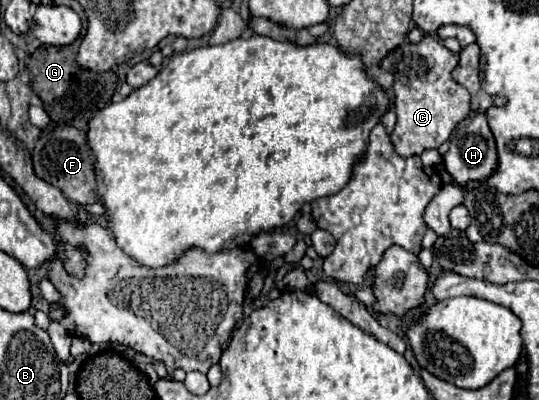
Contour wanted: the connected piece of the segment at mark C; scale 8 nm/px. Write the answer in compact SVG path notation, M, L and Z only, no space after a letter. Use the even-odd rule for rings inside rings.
M424 35L418 45L404 43L398 49L394 49L384 61L384 69L392 69L394 73L394 105L396 105L396 127L392 133L392 143L396 151L402 157L412 157L412 155L422 155L426 149L438 149L444 141L448 141L450 133L456 129L456 125L464 119L470 117L470 93L464 89L464 85L456 83L452 79L452 69L458 65L458 53L452 53L446 49L436 37Z

